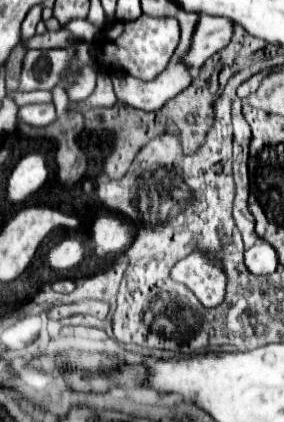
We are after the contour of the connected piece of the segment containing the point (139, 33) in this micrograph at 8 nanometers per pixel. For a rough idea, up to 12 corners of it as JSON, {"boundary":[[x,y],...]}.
{"boundary":[[174,18],[108,22],[94,56],[106,74],[156,78],[180,40]]}

